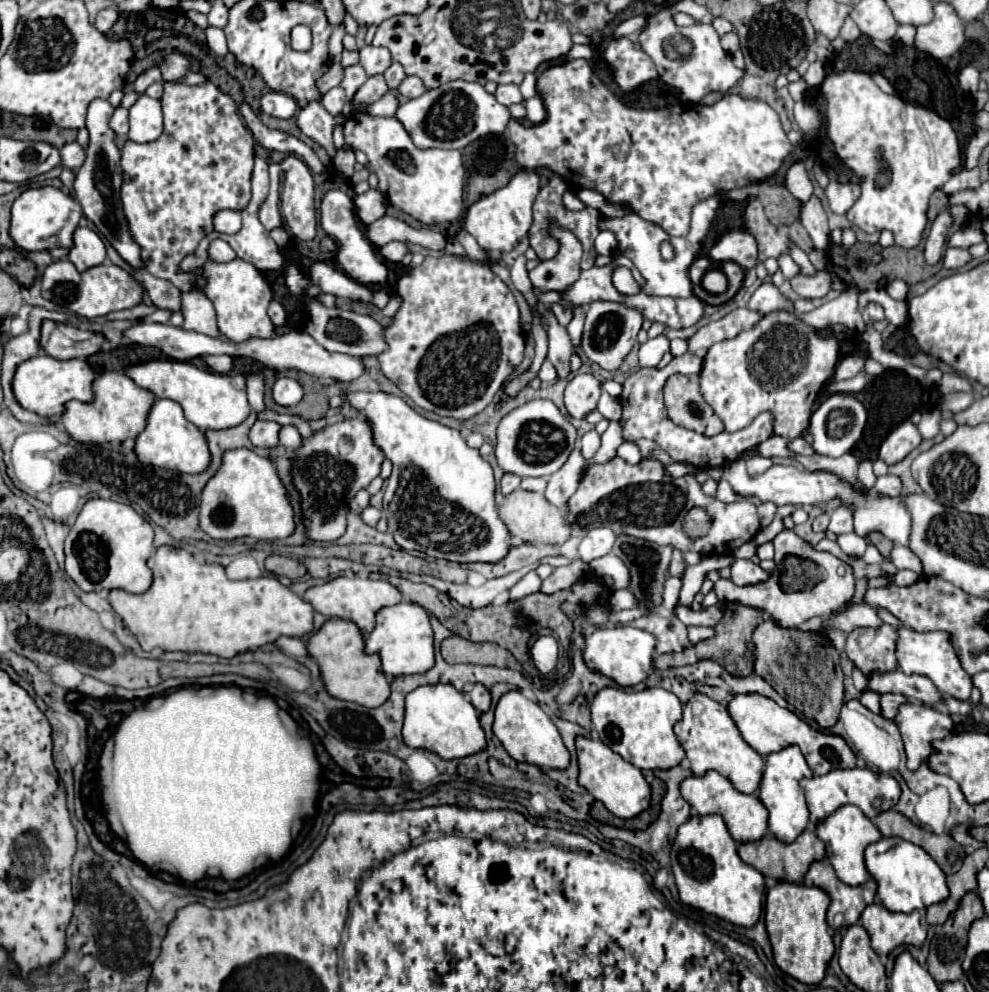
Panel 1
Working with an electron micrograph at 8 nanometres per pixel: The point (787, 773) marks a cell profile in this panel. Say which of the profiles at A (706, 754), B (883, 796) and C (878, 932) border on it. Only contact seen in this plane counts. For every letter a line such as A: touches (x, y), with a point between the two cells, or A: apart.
A: touches (761, 775)
B: touches (805, 799)
C: apart

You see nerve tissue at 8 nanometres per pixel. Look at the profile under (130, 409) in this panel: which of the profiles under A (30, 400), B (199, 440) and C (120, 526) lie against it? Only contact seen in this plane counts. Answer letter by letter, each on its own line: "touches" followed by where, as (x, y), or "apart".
A: touches (78, 400)
B: touches (146, 419)
C: apart

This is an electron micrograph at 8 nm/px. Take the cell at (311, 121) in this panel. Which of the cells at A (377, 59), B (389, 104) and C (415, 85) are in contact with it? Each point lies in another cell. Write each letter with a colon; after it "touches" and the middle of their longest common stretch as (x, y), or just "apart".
A: apart
B: apart
C: apart

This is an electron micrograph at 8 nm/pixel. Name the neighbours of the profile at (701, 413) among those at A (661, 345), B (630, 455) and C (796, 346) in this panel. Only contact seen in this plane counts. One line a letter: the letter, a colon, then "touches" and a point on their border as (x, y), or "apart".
A: apart
B: apart
C: touches (710, 405)

